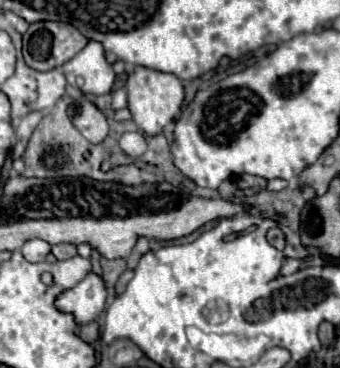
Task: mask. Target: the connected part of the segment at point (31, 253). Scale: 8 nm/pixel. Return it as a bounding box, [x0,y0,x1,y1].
[22,239,50,263]

